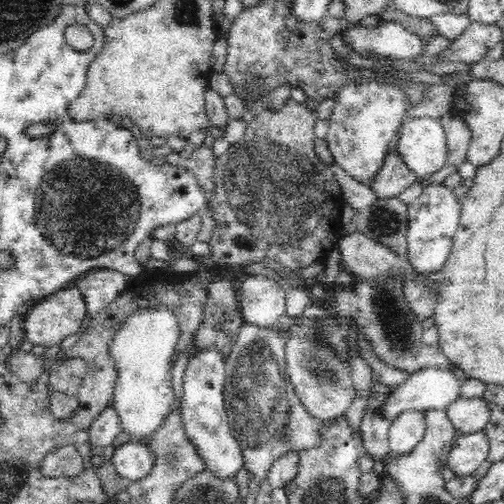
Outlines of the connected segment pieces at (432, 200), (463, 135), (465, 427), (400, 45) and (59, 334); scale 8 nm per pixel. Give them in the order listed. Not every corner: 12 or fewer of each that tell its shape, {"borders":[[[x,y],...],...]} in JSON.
{"borders":[[[431,183],[408,205],[407,256],[418,273],[451,253],[462,205]],[[450,113],[440,121],[448,141],[445,164],[467,160],[471,130]],[[462,398],[447,409],[462,433],[484,431],[491,409],[482,398]],[[400,23],[358,24],[340,35],[351,50],[392,60],[424,55],[420,38]],[[76,285],[49,294],[23,315],[32,345],[61,344],[83,329]]]}

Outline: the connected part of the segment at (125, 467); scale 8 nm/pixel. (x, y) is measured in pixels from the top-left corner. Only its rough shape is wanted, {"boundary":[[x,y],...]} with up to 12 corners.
{"boundary":[[124,438],[111,461],[120,477],[131,482],[152,470],[152,449]]}

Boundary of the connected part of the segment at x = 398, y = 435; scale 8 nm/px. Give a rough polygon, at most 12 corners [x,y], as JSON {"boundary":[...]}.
{"boundary":[[406,410],[388,431],[391,453],[409,453],[426,434],[426,411]]}

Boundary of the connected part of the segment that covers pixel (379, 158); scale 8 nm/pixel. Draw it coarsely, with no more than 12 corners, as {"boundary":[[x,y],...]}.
{"boundary":[[344,83],[325,136],[369,184],[408,110],[400,85]]}

